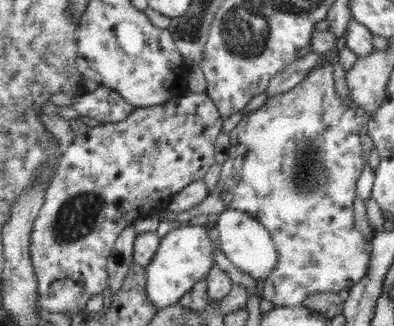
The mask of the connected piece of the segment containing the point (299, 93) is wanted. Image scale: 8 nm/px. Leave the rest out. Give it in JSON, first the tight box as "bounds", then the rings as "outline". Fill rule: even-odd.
{"bounds":[215,54,370,308],"outline":[[[321,54],[320,65],[293,90],[267,98],[262,107],[243,116],[232,128],[229,160],[222,164],[216,187],[215,194],[226,209],[249,213],[264,223],[276,240],[280,260],[271,276],[264,280],[263,290],[263,297],[275,308],[301,306],[313,293],[348,289],[365,276],[368,267],[370,244],[353,228],[351,216],[355,180],[362,171],[361,144],[355,132],[362,128],[355,122],[353,108],[341,104],[341,98],[335,94],[329,54]]]}

